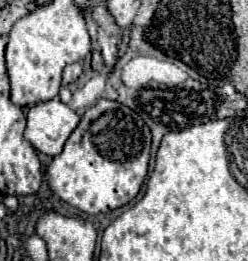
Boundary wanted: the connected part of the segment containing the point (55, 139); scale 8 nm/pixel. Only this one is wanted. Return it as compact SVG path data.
M58 98L40 102L26 112L26 130L24 140L28 140L40 154L58 156L64 148L64 142L78 126L80 116L70 110Z

